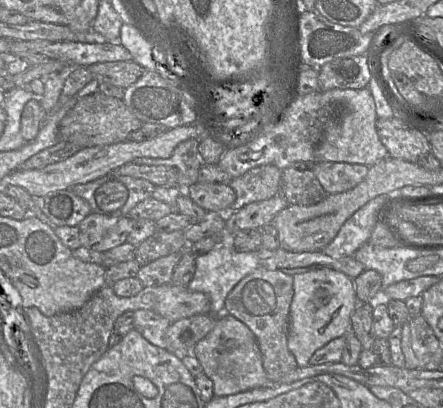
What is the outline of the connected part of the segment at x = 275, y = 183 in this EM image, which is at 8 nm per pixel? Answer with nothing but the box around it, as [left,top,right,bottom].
[229,164,282,211]

